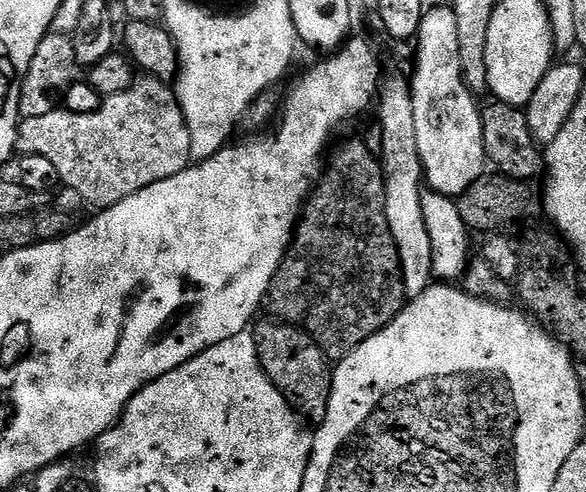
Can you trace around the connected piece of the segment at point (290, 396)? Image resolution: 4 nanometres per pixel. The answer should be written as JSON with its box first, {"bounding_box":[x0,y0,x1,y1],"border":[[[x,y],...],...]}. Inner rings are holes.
{"bounding_box":[254,321,329,421],"border":[[[279,321],[268,322],[272,323],[257,322],[254,327],[256,356],[264,375],[279,389],[297,416],[305,415],[313,421],[323,419],[328,408],[329,360],[325,359],[314,340],[300,328],[289,327],[287,323]]]}

